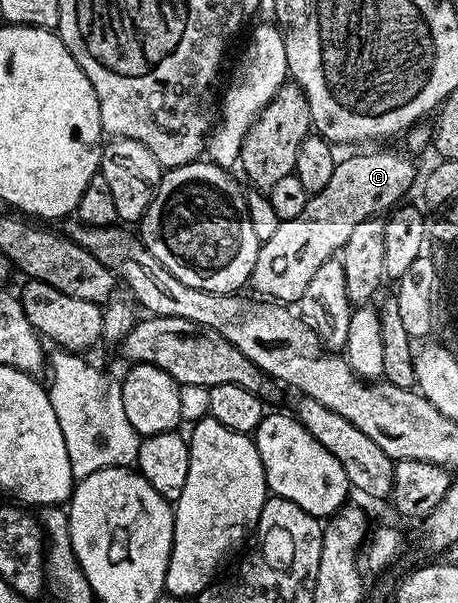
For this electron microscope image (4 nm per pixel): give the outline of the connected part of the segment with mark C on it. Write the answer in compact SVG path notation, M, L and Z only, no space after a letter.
M357 153L354 157L341 157L327 187L310 196L307 207L303 207L299 216L281 221L279 227L275 227L275 235L261 242L251 278L251 289L257 292L254 294L277 303L300 302L303 290L307 283L311 283L315 271L319 271L327 259L340 254L351 231L355 231L359 223L392 210L412 187L417 169L413 166L414 158L404 156L397 153Z

